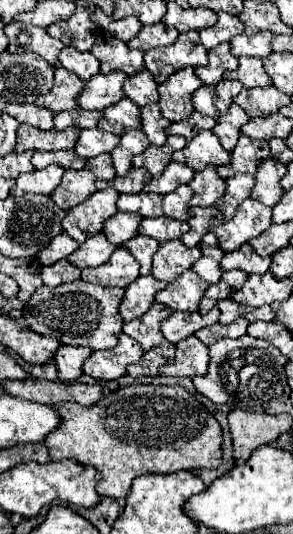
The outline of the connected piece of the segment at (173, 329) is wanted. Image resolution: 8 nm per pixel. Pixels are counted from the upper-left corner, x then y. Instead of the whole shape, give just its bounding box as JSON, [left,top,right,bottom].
[160,307,220,343]

